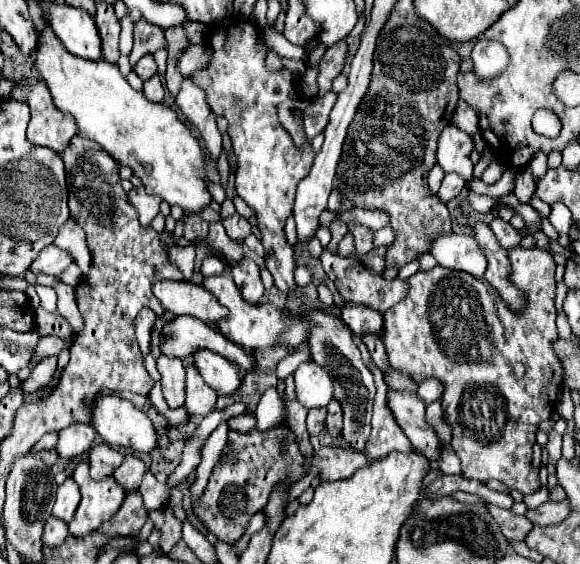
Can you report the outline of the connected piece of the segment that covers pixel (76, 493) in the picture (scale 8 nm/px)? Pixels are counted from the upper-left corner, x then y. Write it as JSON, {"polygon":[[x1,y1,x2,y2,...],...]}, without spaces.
{"polygon":[[66,478,66,482,58,486,52,514,64,522,70,522,80,504,80,498,82,496,80,496,80,488,76,486,76,482,72,478]]}

